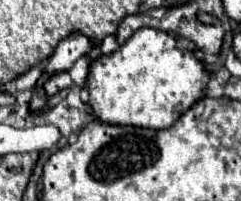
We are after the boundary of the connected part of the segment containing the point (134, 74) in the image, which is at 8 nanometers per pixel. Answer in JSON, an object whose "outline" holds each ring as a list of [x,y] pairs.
{"outline":[[[138,29],[120,49],[116,49],[110,55],[100,55],[88,71],[86,89],[90,93],[88,105],[94,111],[94,119],[108,125],[134,125],[134,127],[146,127],[146,129],[168,129],[180,115],[190,109],[200,97],[204,97],[204,89],[208,83],[208,73],[202,65],[202,61],[188,49],[178,49],[174,43],[174,37],[166,31],[158,29]]]}

